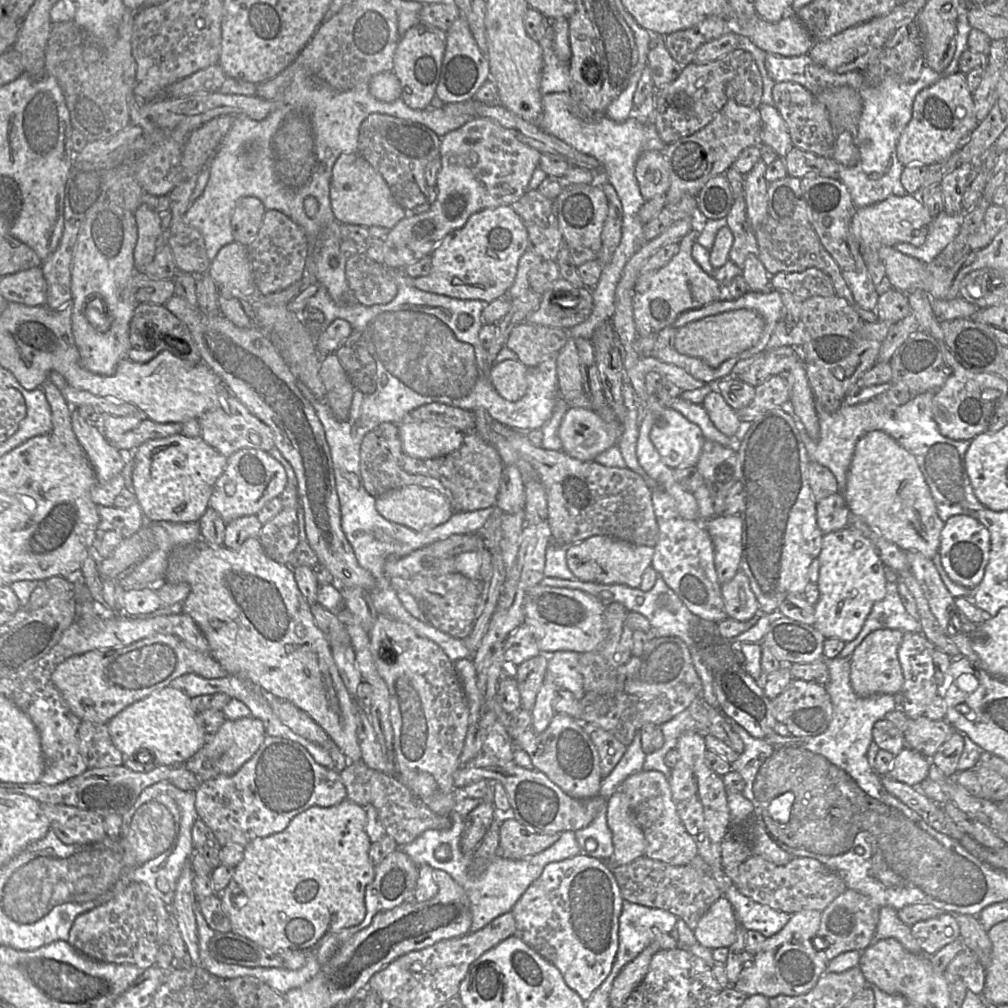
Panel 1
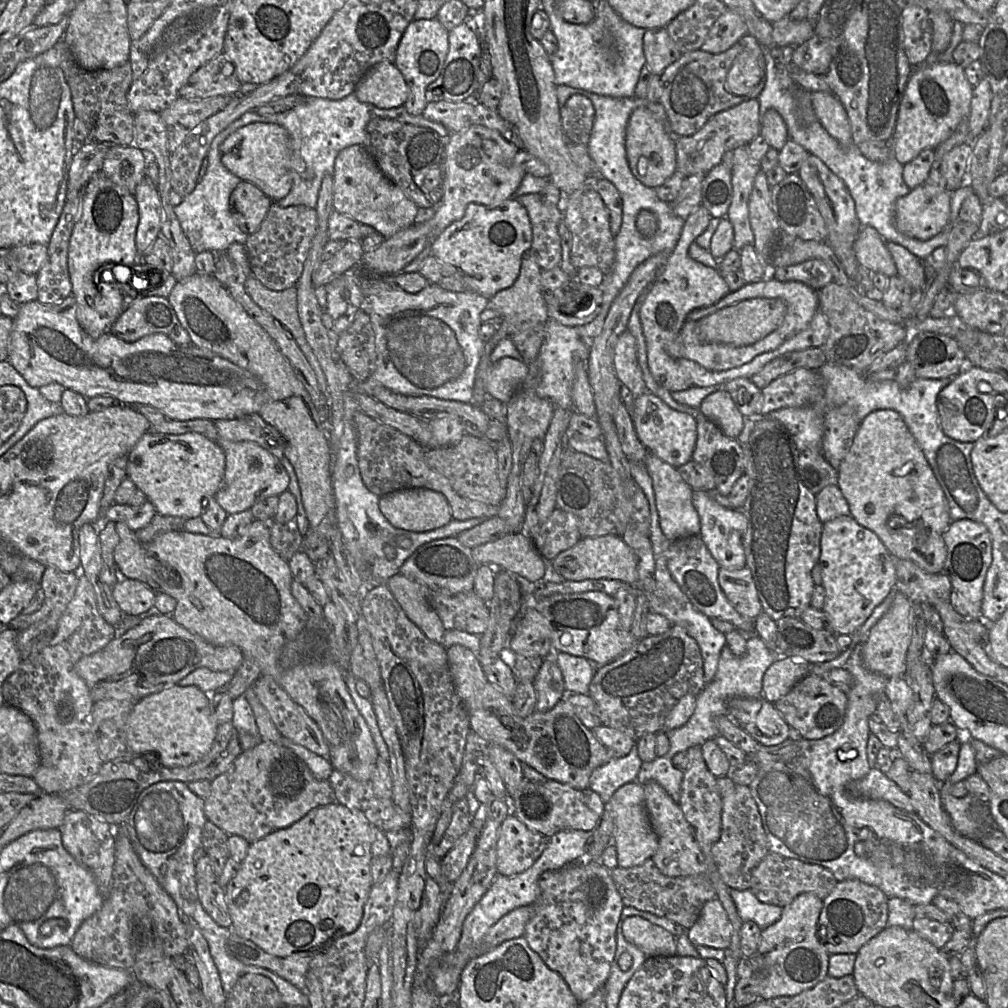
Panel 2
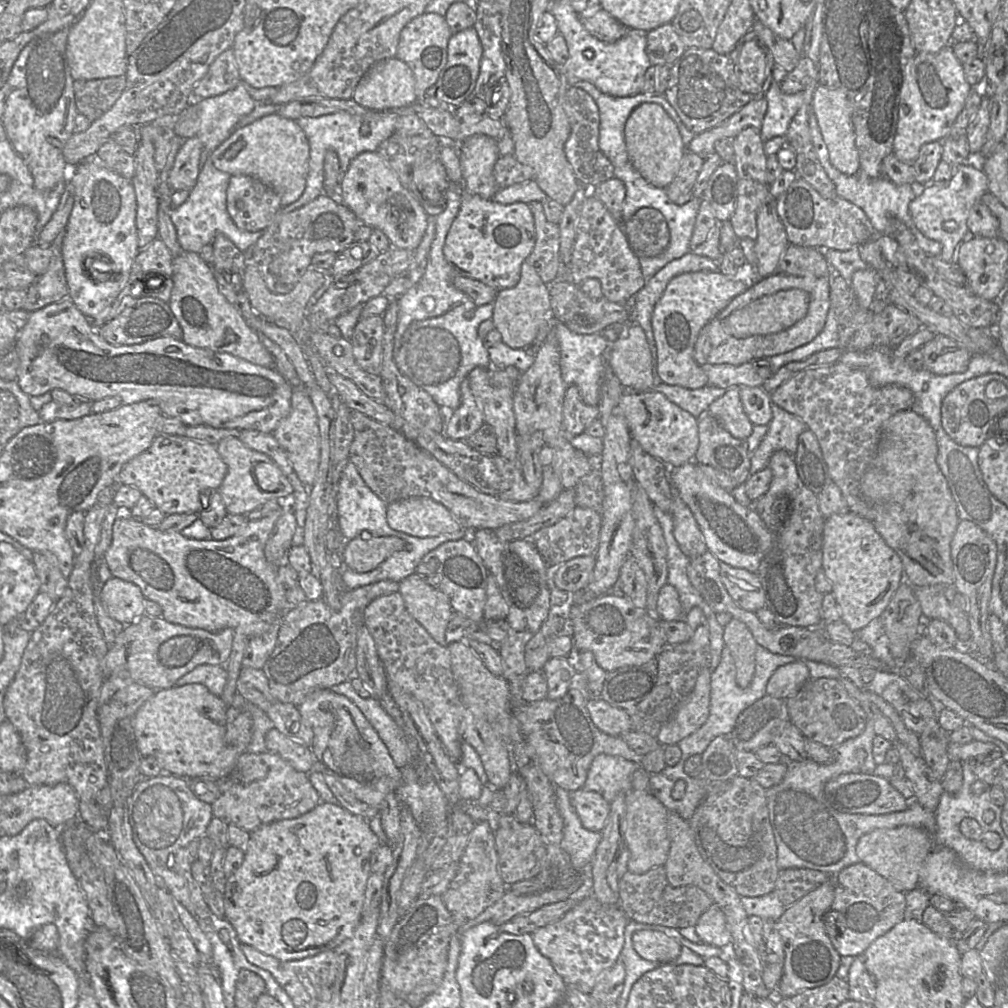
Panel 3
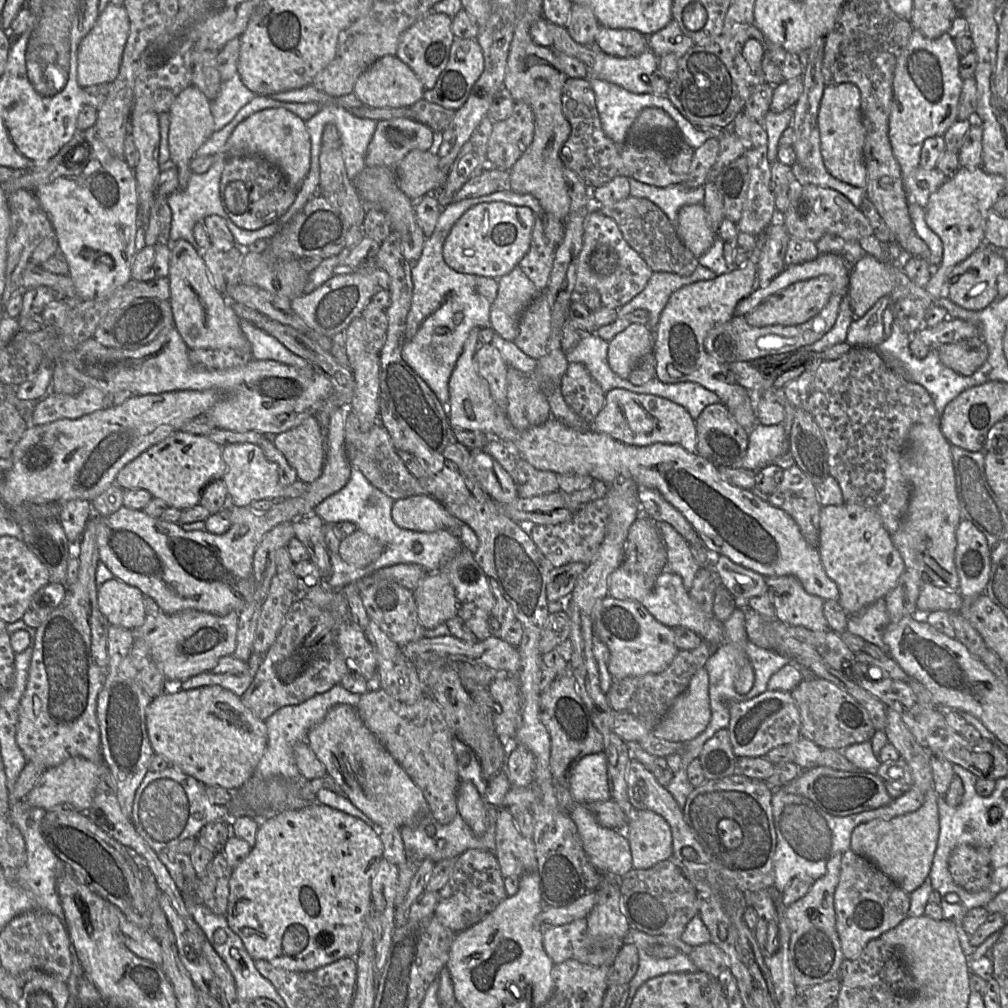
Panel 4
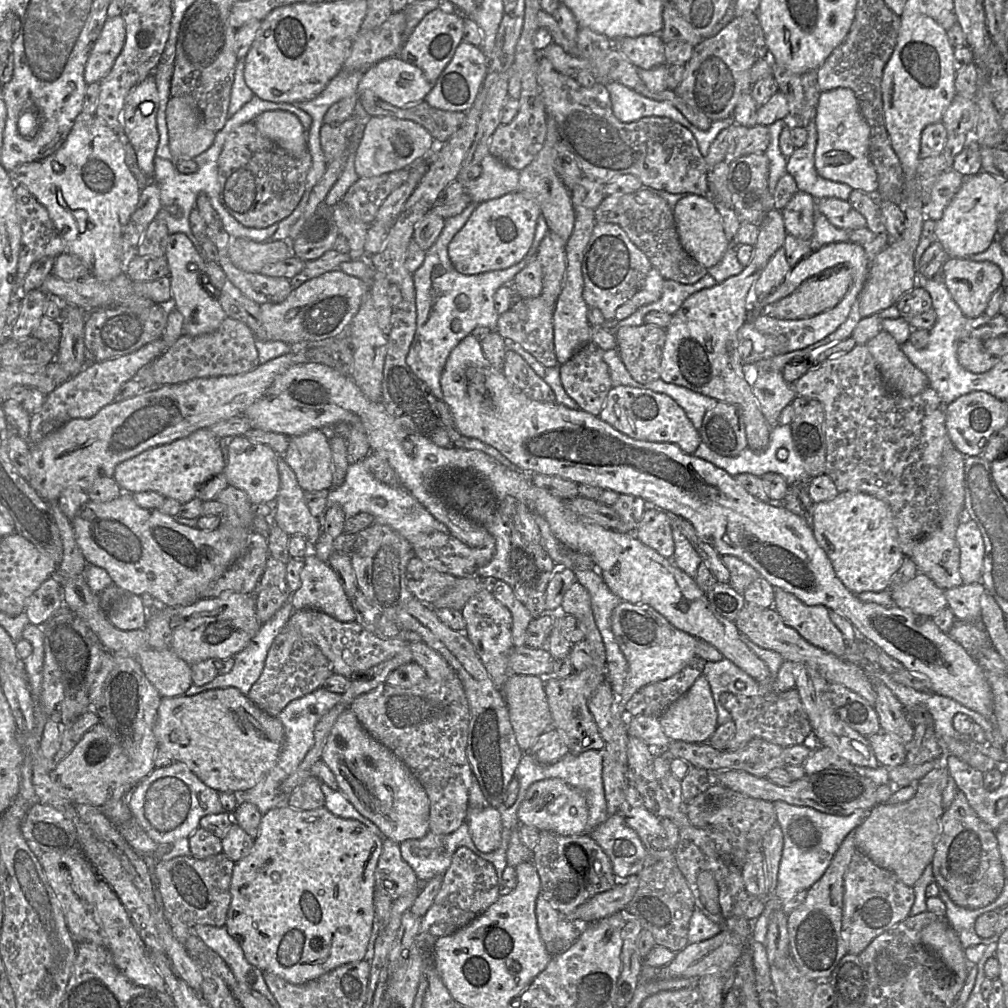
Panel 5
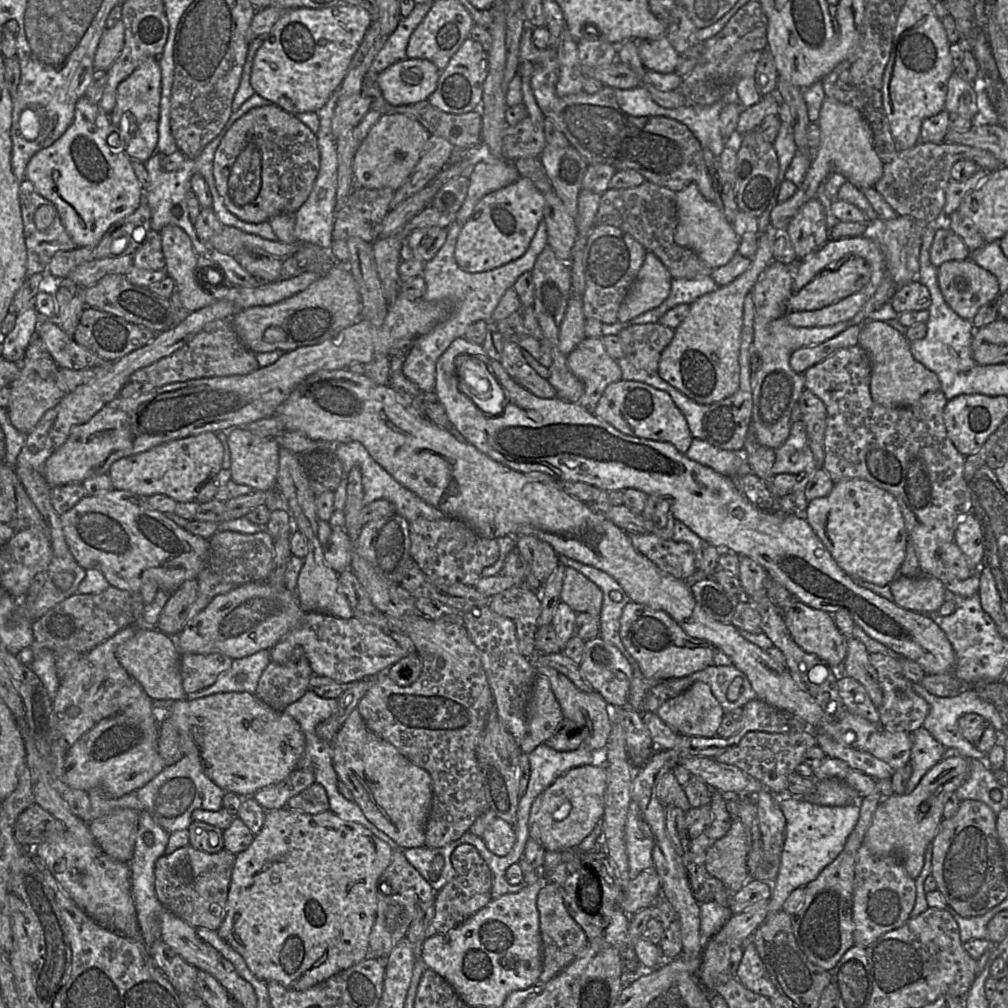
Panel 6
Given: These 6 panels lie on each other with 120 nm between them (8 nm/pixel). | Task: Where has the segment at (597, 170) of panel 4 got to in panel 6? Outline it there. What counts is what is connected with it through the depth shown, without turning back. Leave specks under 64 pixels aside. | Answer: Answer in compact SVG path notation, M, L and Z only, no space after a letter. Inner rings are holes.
M527 25L521 35L518 75L530 77L533 95L544 117L552 120L588 165L606 164L617 171L635 170L646 181L676 193L695 184L707 201L715 202L715 192L704 162L703 149L684 124L665 117L628 115L619 107L615 89L607 86L593 95L581 91L559 97L556 94L556 84L560 71L555 49L539 50L534 47L532 30Z

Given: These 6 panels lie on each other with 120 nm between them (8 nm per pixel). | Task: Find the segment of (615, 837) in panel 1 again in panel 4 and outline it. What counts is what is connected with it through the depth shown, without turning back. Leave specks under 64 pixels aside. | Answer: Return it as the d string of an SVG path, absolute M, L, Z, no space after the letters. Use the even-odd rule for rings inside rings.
M633 809L624 830L634 869L648 869L673 854L672 831L665 818L650 810Z

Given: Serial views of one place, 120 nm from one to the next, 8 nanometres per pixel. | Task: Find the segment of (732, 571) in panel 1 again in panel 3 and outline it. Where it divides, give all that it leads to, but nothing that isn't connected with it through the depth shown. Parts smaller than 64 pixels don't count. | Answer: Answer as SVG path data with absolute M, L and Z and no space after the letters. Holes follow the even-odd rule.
M694 460L669 468L670 483L692 511L708 551L720 562L755 573L772 545L772 535L752 507L739 504L727 491L714 484Z

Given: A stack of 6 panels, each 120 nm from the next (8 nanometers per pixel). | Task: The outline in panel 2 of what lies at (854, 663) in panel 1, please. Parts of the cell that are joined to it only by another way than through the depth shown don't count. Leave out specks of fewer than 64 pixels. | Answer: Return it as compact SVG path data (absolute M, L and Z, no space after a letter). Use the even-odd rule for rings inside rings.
M896 592L885 615L870 629L863 641L862 659L864 666L888 679L904 677L907 671L906 656L911 641L910 613L912 602L902 593Z

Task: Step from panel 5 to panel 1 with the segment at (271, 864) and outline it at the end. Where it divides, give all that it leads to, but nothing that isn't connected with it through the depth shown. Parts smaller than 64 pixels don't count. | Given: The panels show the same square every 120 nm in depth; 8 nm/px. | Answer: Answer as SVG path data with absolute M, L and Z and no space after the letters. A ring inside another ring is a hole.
M345 799L329 807L312 806L296 815L283 831L249 842L244 848L243 858L235 867L229 884L220 894L222 908L230 920L232 931L269 951L301 951L309 955L317 954L321 945L333 934L361 923L366 912L365 890L375 876L375 866L371 863L368 854L371 842L366 833L365 825L366 812L364 808Z

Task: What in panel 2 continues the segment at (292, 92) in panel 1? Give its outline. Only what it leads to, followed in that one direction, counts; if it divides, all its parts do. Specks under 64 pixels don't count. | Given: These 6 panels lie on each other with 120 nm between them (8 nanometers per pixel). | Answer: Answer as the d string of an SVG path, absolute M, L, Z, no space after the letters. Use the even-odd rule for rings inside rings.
M354 93L340 100L306 97L304 101L294 108L273 115L262 116L256 111L250 111L230 126L226 132L259 122L282 126L290 137L288 171L292 179L292 186L289 193L275 203L282 208L304 205L315 209L322 180L326 175L333 176L336 157L340 151L347 147L353 145L367 146L368 134L366 127L374 118L393 119L401 123L429 128L443 138L444 146L448 143L451 134L444 125L438 122L428 120L422 115L410 115L404 105L397 108L381 109L360 102ZM220 150L217 158L219 163L215 171L212 171L213 157L207 158L208 167L204 177L197 183L193 192L183 198L180 205L174 207L174 214L196 254L203 251L211 251L215 254L226 253L232 244L244 245L249 237L239 229L230 213L230 196L241 179L222 164Z

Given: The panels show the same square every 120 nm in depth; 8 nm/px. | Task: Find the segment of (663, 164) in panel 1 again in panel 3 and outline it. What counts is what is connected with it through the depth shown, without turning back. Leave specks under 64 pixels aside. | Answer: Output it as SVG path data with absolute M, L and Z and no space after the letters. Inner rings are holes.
M642 103L628 117L624 128L629 160L651 185L665 189L676 176L686 147L678 127L662 106Z

